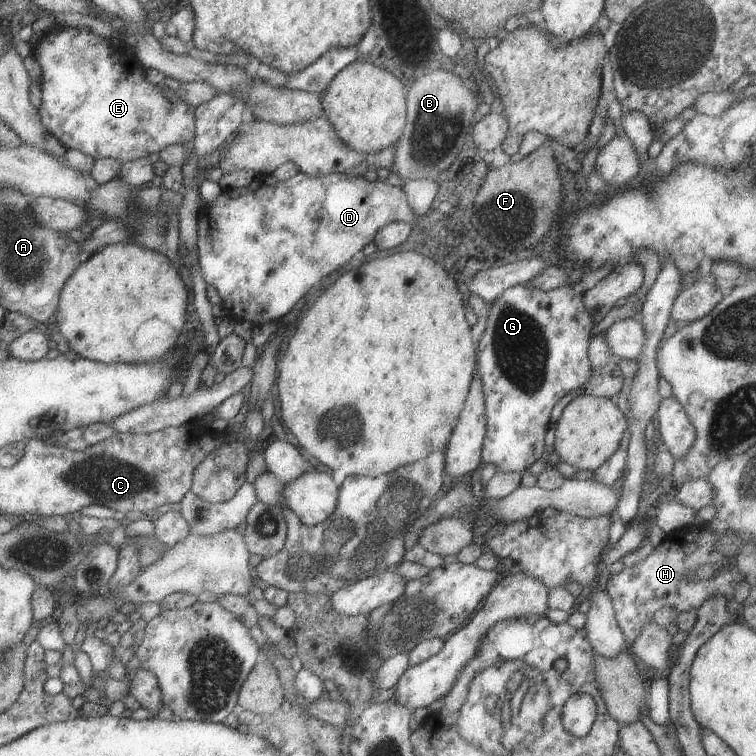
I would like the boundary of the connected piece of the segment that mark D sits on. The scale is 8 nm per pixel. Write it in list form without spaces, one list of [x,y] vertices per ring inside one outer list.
[[[299,172],[289,180],[277,180],[277,176],[274,173],[256,174],[248,186],[223,189],[213,206],[207,207],[206,204],[203,204],[199,214],[199,232],[197,234],[197,252],[202,276],[208,285],[215,286],[216,290],[220,292],[223,297],[223,304],[227,309],[227,315],[234,316],[237,314],[237,318],[248,320],[253,326],[259,326],[259,324],[264,322],[280,322],[281,318],[289,314],[297,306],[297,302],[305,294],[309,294],[325,276],[331,276],[335,270],[339,270],[341,266],[349,264],[357,252],[361,252],[369,242],[374,242],[376,234],[381,228],[385,228],[387,224],[397,221],[407,222],[407,224],[412,225],[415,218],[416,216],[413,214],[413,209],[409,208],[408,197],[402,187],[390,185],[385,180],[381,181],[378,179],[370,182],[363,176],[355,177],[347,176],[347,174],[327,174],[327,176],[313,178],[313,176],[309,176],[305,172]]]

